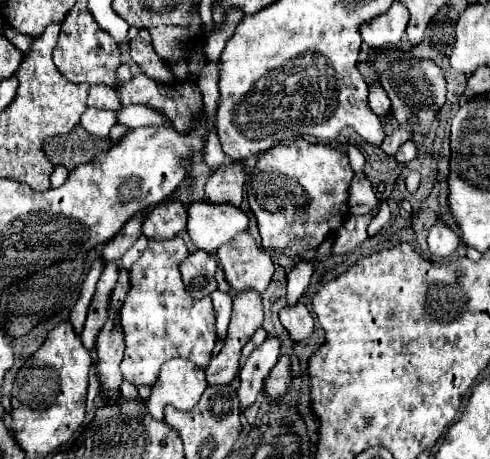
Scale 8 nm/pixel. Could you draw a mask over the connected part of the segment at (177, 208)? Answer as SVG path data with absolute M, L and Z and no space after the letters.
M181 202L157 204L141 224L141 232L151 240L175 238L187 222L187 210Z

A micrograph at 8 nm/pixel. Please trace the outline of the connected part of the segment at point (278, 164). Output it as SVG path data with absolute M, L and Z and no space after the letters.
M295 140L293 144L277 144L257 158L257 164L247 178L249 208L257 218L261 244L265 250L279 250L285 256L299 256L305 250L317 248L327 236L331 236L349 214L347 188L353 178L353 168L345 152L331 144L311 144L307 140Z

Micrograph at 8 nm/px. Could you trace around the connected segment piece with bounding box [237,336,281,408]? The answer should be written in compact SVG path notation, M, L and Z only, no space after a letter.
M267 336L267 340L257 346L247 360L243 360L243 366L239 370L239 402L243 408L251 406L257 398L257 394L263 390L263 380L269 376L269 370L275 366L279 358L281 340Z

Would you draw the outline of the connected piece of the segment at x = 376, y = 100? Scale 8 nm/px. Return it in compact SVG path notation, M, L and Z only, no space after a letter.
M373 82L369 86L369 108L377 116L385 116L385 114L391 112L391 100L389 100L387 92L383 90L383 86L379 82Z

